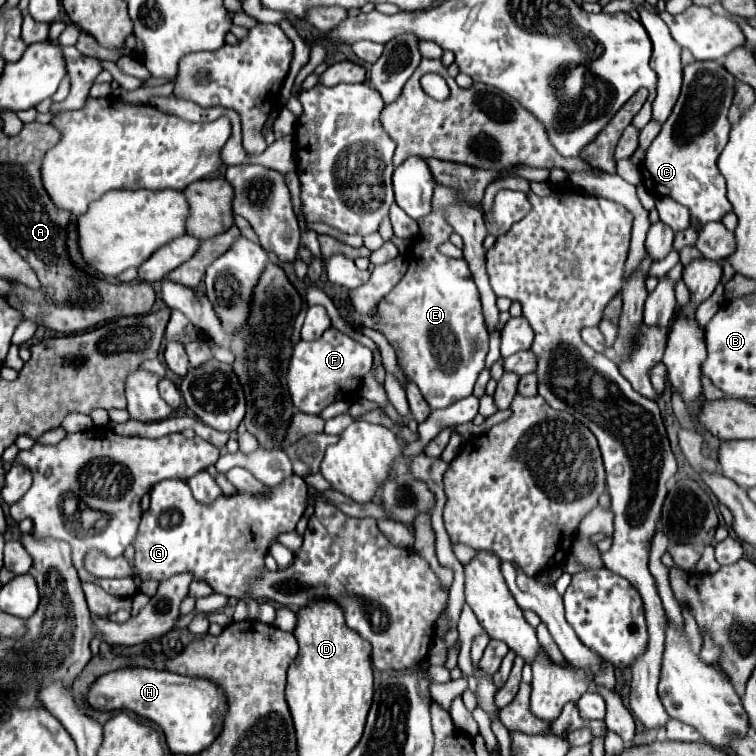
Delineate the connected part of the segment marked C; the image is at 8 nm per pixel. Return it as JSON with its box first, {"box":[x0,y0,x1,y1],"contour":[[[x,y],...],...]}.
{"box":[643,60,735,226],"contour":[[[695,60],[683,66],[683,90],[673,108],[673,114],[663,124],[661,132],[649,146],[643,162],[643,184],[655,196],[669,196],[691,212],[691,226],[721,220],[731,212],[727,188],[717,168],[717,158],[729,142],[731,124],[727,112],[735,96],[735,76],[721,62]]]}

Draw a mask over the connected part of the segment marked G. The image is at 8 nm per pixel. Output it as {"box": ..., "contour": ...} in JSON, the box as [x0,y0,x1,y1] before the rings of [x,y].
{"box":[85,476,307,598],"contour":[[[291,476],[279,486],[273,486],[269,496],[259,500],[251,498],[247,494],[233,494],[233,496],[221,496],[217,502],[211,506],[203,506],[195,502],[191,488],[183,480],[161,480],[151,488],[151,504],[147,512],[141,516],[141,524],[133,542],[135,556],[131,564],[124,555],[114,559],[109,559],[100,551],[90,550],[85,557],[85,568],[94,576],[100,578],[135,578],[139,576],[141,580],[167,580],[177,572],[195,572],[195,580],[203,580],[211,584],[213,590],[233,596],[233,598],[243,598],[247,592],[247,582],[249,578],[259,572],[259,568],[265,564],[263,558],[269,552],[271,544],[275,544],[277,534],[281,532],[291,532],[295,530],[299,518],[305,512],[305,502],[307,502],[307,484],[303,482],[301,476]]]}

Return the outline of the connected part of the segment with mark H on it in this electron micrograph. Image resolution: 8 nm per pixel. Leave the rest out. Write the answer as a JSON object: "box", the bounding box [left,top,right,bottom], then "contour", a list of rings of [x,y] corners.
{"box":[85,668,227,754],"contour":[[[121,668],[99,676],[89,686],[85,702],[97,712],[129,710],[155,722],[163,730],[167,746],[173,754],[197,754],[211,746],[221,732],[227,712],[225,696],[215,682],[149,668]]]}

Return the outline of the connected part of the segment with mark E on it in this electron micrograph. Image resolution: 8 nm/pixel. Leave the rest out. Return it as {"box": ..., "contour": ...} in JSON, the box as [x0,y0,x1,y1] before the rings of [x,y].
{"box":[363,186,489,410],"contour":[[[435,186],[433,210],[419,220],[421,234],[411,248],[405,276],[379,300],[377,312],[363,320],[365,328],[377,330],[389,340],[401,370],[417,384],[431,410],[447,408],[453,402],[471,396],[489,350],[489,332],[479,306],[479,290],[471,278],[467,262],[463,258],[443,256],[437,250],[437,246],[453,234],[453,228],[443,214],[443,208],[453,202],[465,204],[457,198],[455,190]]]}

